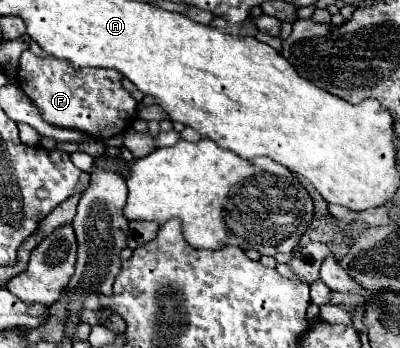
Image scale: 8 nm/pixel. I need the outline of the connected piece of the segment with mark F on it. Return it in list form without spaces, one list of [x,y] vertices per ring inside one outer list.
[[[24,50],[18,66],[18,86],[40,110],[42,118],[60,128],[72,128],[86,132],[98,140],[108,140],[122,130],[128,122],[136,118],[136,100],[122,88],[122,76],[116,70],[102,68],[82,68],[74,70],[66,60],[56,60],[52,56],[40,58],[30,50]]]

